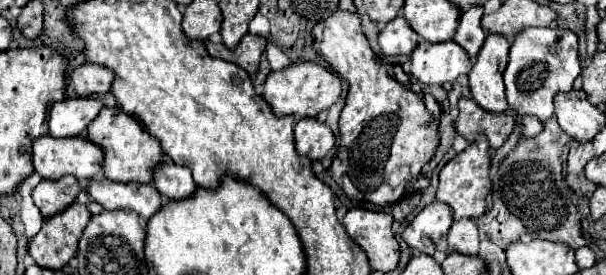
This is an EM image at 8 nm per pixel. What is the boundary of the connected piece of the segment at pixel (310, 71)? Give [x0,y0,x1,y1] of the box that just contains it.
[263,61,341,117]

